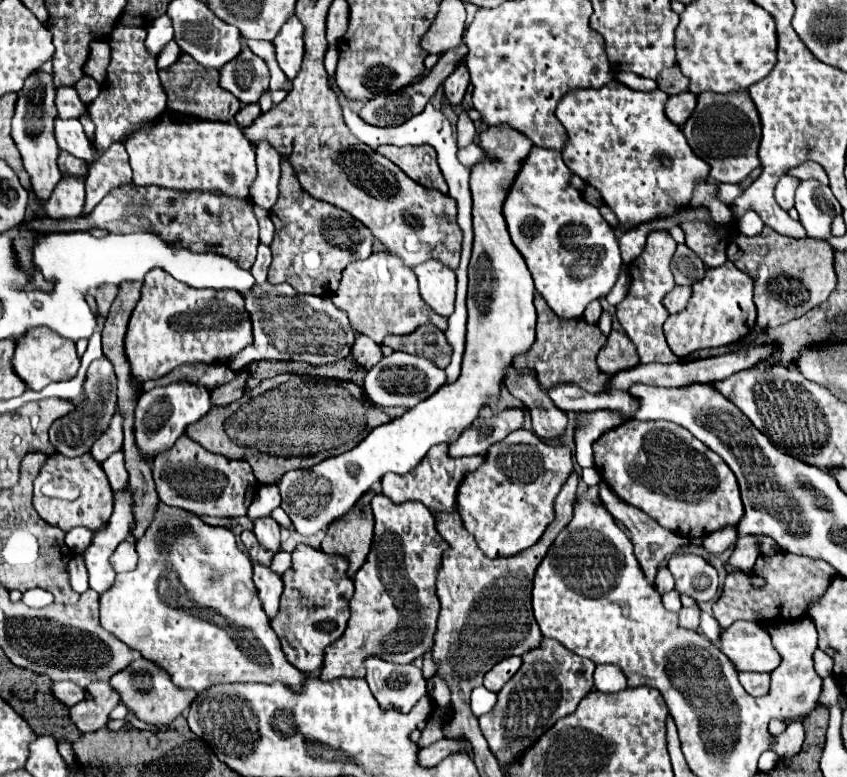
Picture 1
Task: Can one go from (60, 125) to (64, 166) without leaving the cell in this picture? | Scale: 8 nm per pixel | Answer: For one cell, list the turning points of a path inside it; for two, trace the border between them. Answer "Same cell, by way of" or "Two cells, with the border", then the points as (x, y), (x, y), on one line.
Two cells, with the border (60, 151), (68, 152), (70, 155), (75, 156), (75, 158), (80, 158), (81, 160), (84, 160), (87, 163), (88, 167)

